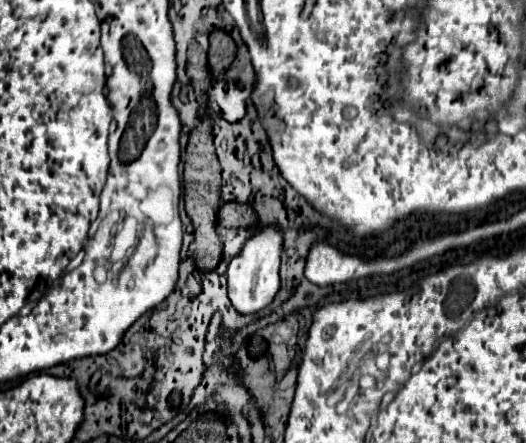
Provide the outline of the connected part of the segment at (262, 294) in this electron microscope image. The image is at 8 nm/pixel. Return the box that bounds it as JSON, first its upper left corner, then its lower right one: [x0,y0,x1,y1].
[226,223,284,315]

